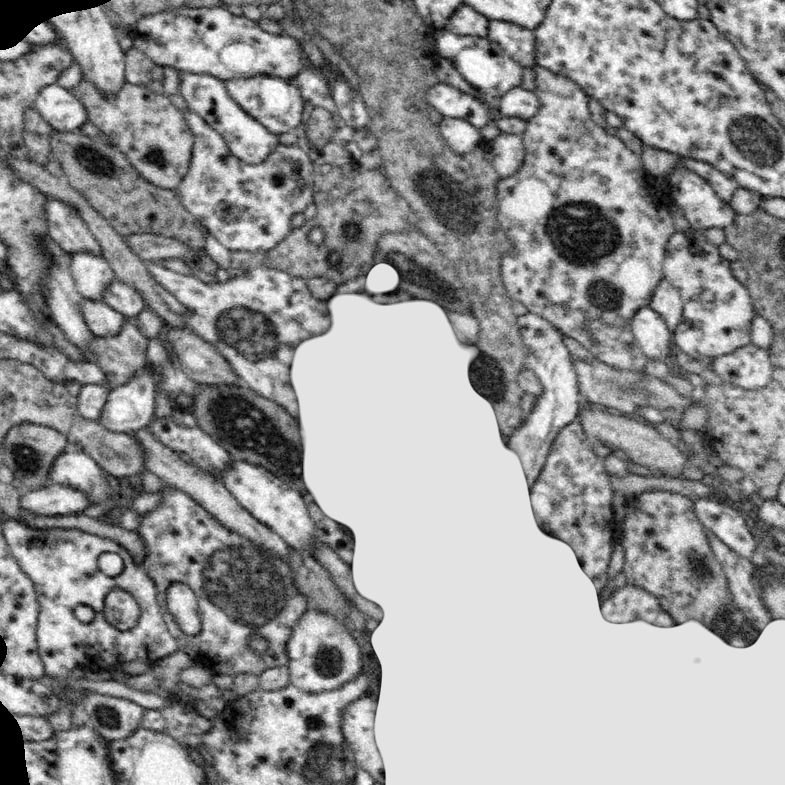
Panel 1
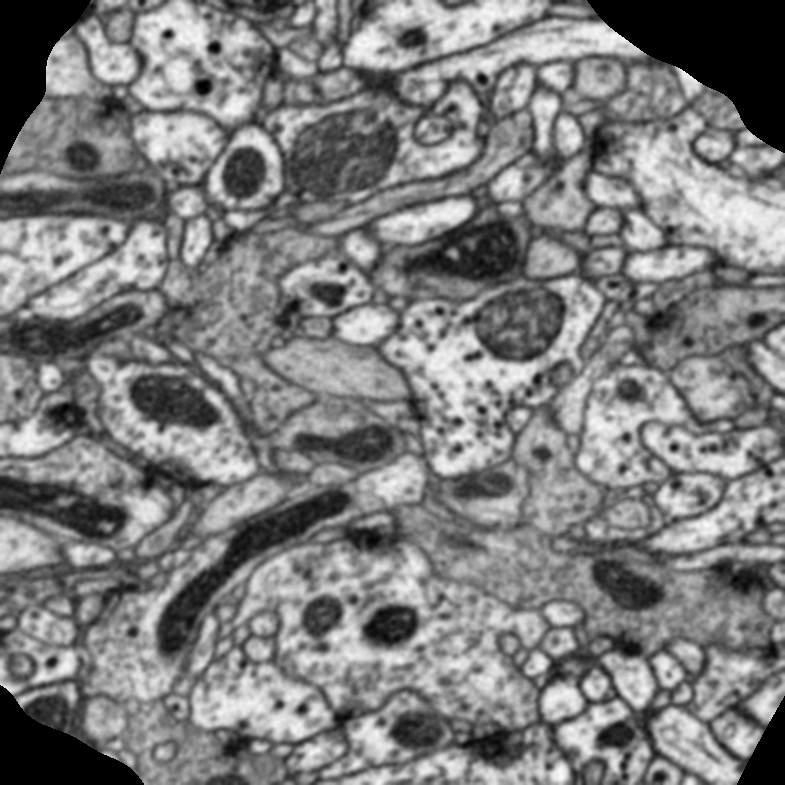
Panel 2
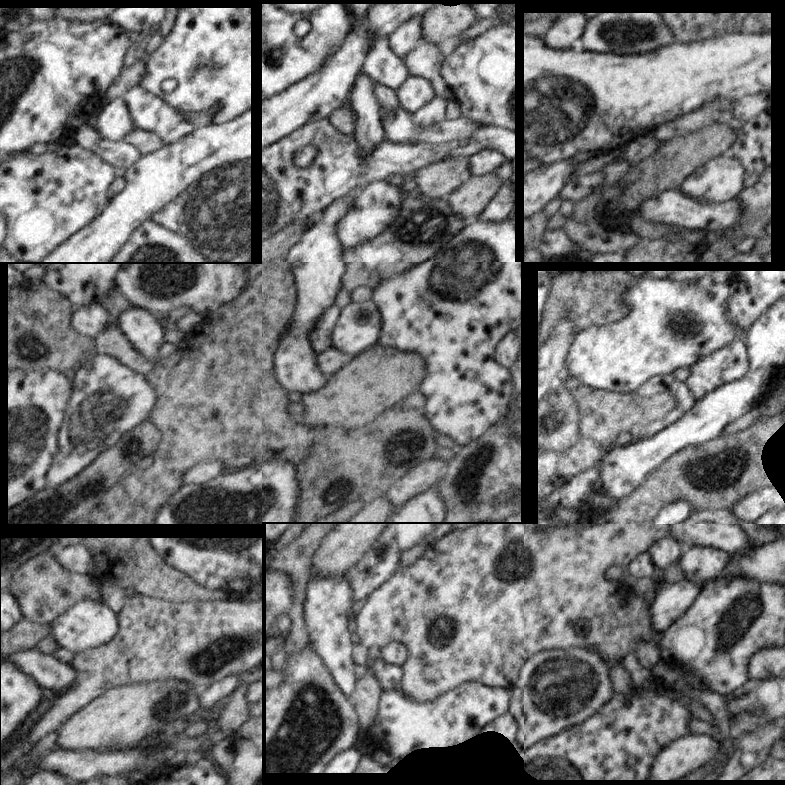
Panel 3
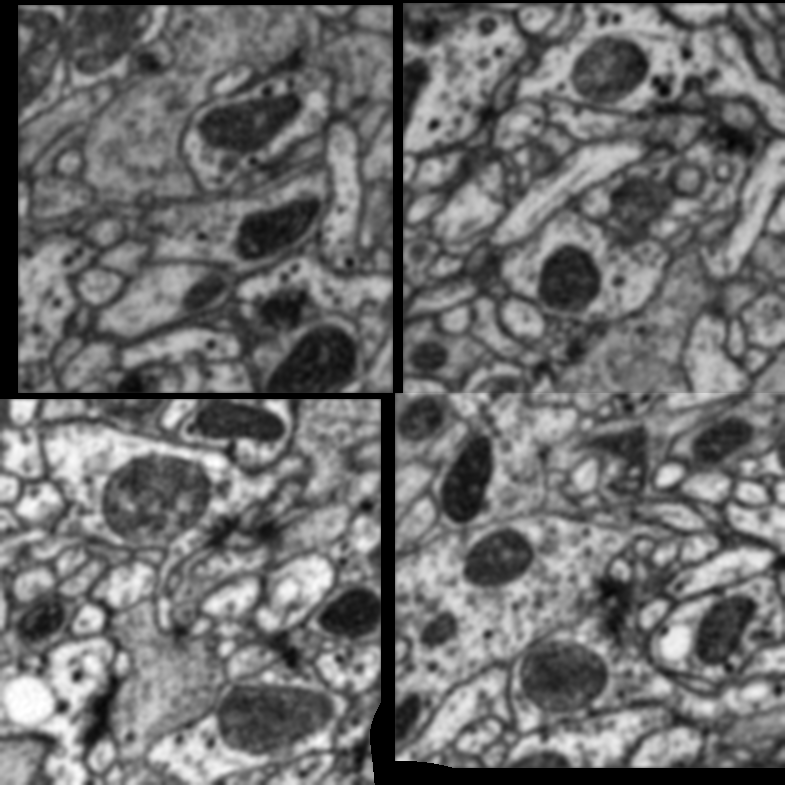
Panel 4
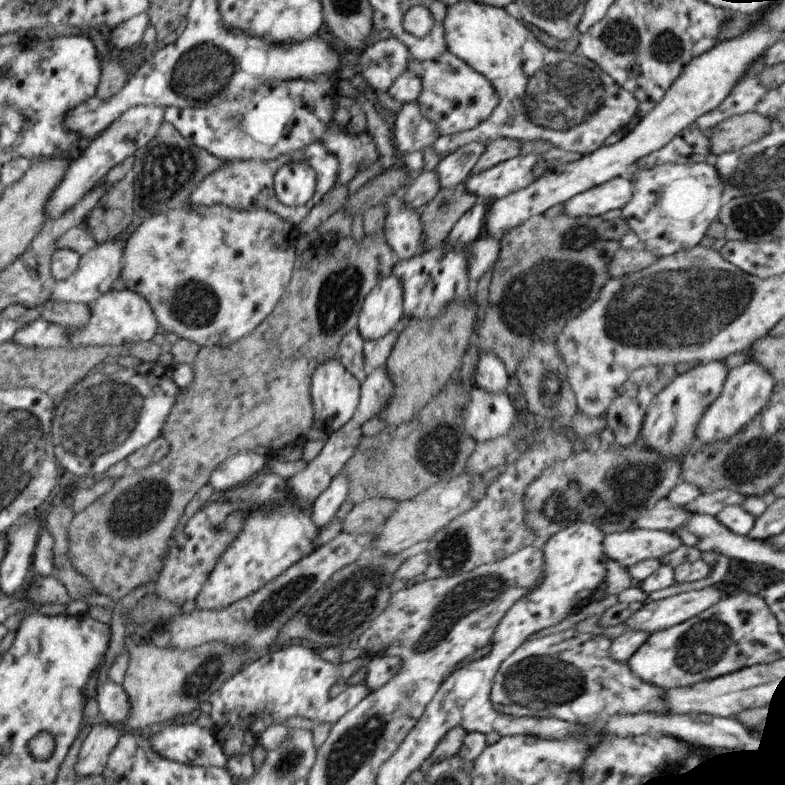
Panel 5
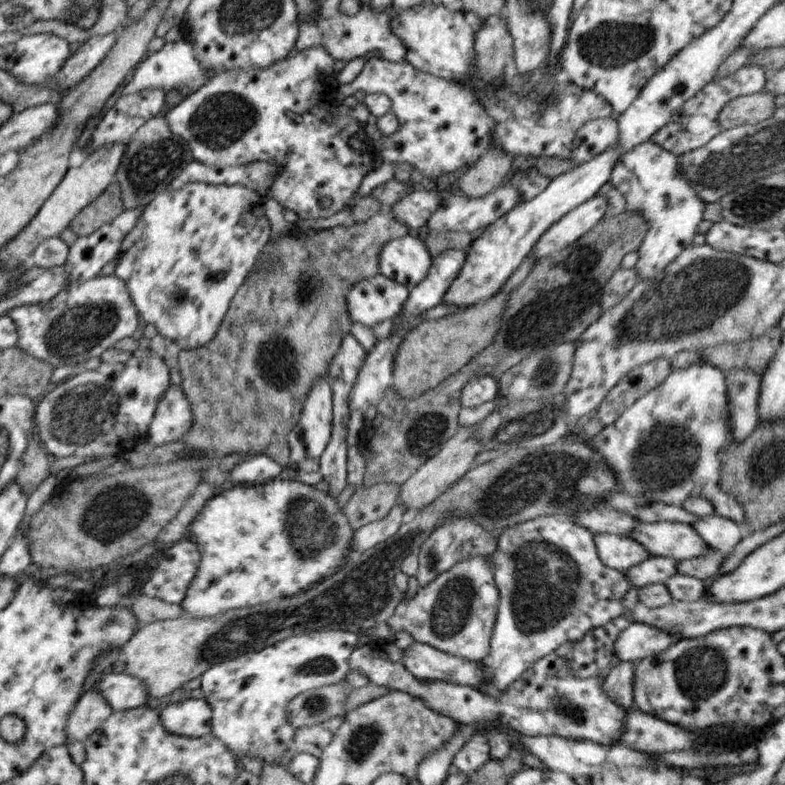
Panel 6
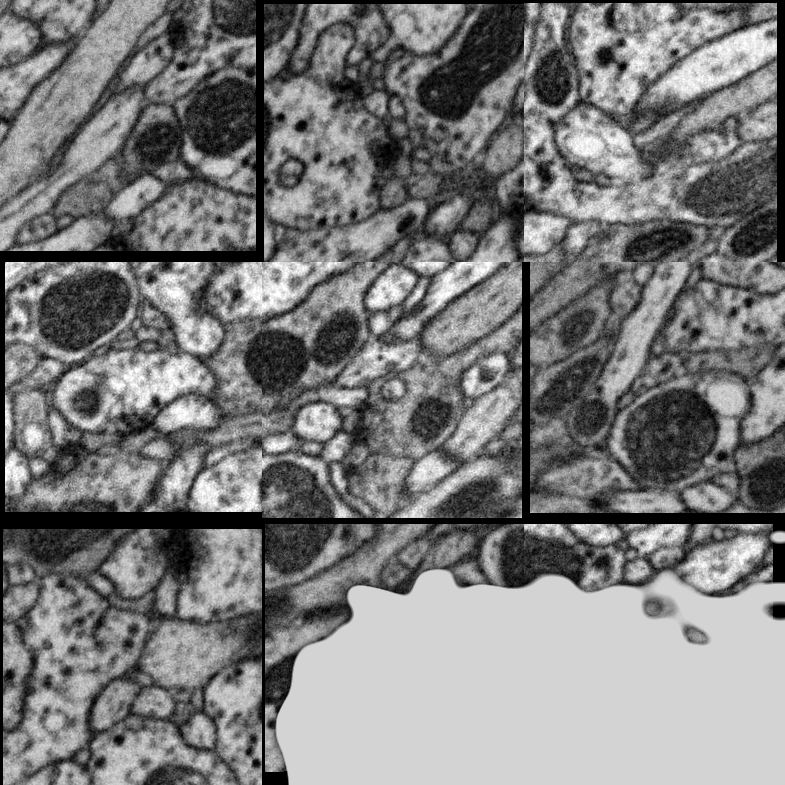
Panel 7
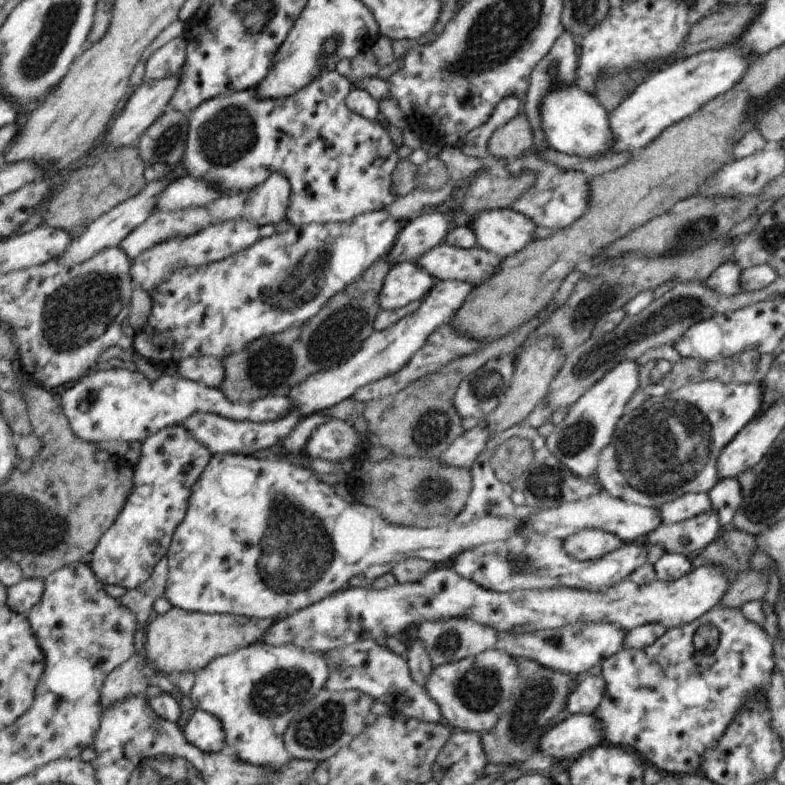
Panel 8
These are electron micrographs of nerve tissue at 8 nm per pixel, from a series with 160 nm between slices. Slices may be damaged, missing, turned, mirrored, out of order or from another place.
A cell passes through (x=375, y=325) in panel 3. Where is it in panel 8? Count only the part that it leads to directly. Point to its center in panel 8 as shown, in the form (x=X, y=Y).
(x=407, y=283)

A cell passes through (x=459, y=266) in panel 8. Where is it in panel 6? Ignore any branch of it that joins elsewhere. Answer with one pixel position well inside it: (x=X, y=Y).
(x=405, y=263)

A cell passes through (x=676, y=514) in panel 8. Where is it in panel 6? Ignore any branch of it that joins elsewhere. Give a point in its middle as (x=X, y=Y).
(x=721, y=535)

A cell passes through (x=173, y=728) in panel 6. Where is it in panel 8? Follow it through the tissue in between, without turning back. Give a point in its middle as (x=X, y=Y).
(x=205, y=730)

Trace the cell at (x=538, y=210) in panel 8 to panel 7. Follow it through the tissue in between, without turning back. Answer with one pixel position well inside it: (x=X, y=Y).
(x=711, y=194)

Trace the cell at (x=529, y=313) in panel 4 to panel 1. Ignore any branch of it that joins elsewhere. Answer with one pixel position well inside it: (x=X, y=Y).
(x=528, y=444)

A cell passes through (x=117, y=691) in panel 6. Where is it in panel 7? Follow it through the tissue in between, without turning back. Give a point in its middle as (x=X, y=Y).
(x=156, y=703)

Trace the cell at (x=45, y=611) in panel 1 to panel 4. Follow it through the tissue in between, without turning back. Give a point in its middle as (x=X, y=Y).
(x=627, y=58)

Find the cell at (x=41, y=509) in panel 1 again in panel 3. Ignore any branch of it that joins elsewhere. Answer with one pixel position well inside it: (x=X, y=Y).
(x=370, y=133)

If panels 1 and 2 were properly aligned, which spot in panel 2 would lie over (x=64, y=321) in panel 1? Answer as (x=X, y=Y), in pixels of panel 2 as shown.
(x=654, y=189)

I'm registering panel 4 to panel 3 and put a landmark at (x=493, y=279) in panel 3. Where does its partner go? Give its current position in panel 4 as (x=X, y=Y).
(x=92, y=679)

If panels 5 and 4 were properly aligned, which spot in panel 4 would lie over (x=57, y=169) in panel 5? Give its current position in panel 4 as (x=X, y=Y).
(x=443, y=162)

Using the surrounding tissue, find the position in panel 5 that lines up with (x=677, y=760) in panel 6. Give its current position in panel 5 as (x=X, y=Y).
(x=667, y=727)

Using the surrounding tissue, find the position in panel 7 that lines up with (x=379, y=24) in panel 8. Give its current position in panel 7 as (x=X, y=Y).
(x=381, y=27)

